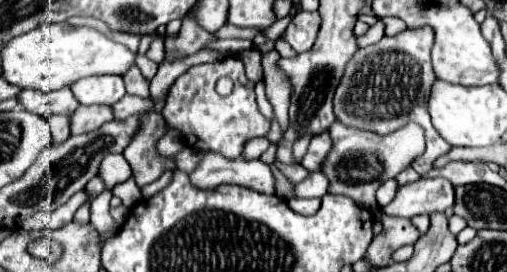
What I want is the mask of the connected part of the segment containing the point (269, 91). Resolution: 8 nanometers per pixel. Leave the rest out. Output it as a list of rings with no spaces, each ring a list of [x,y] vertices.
[[[272,50],[262,54],[262,68],[264,68],[264,84],[266,84],[266,96],[274,108],[274,118],[280,124],[282,130],[288,128],[288,106],[290,106],[290,92],[292,84],[284,74],[280,74],[280,68],[276,68],[276,60],[280,60],[280,54],[272,54]]]

